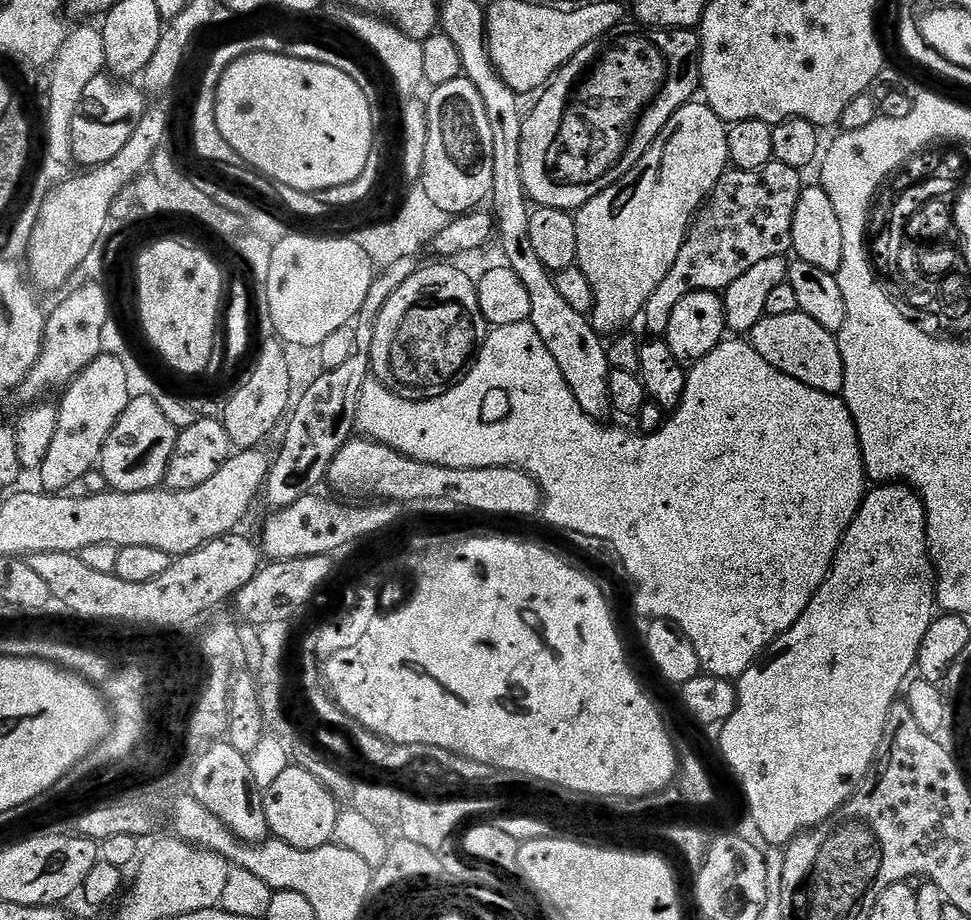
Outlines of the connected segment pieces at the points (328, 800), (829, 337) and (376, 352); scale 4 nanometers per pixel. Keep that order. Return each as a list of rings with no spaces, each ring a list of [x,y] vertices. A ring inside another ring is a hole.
[[[289,766],[275,779],[272,786],[263,789],[262,792],[269,833],[275,839],[286,842],[303,852],[321,848],[322,845],[331,841],[331,834],[334,831],[334,824],[338,813],[338,805],[336,806],[336,800],[332,796],[335,796],[333,789],[326,787],[307,767],[296,768],[296,766]]]
[[[804,312],[778,314],[760,319],[750,333],[750,343],[774,370],[790,374],[798,382],[814,390],[822,390],[831,396],[839,396],[844,391],[844,363],[840,353],[839,339],[833,333],[822,330],[814,318]]]
[[[436,263],[440,264],[432,264],[429,268],[420,268],[413,276],[412,273],[405,275],[402,286],[394,291],[394,294],[391,294],[389,301],[382,306],[380,317],[377,320],[377,330],[374,332],[371,371],[380,378],[384,378],[384,375],[388,372],[388,377],[386,377],[388,389],[394,394],[398,394],[407,400],[429,400],[435,396],[441,396],[447,388],[451,388],[452,385],[468,371],[470,361],[475,357],[480,345],[484,343],[485,335],[490,328],[490,325],[484,321],[484,315],[482,314],[480,303],[478,302],[478,294],[476,293],[477,281],[475,279],[471,280],[462,269],[455,268],[455,266],[452,265],[455,263]]]

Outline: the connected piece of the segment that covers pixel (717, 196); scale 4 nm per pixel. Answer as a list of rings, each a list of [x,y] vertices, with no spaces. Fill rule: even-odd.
[[[775,162],[762,166],[762,170],[742,170],[732,168],[725,172],[724,177],[714,186],[712,195],[701,204],[688,227],[686,238],[682,242],[682,250],[678,250],[678,258],[674,266],[670,266],[670,274],[662,278],[658,290],[650,294],[642,313],[642,321],[649,328],[651,335],[663,337],[668,330],[670,314],[674,306],[686,294],[705,290],[723,290],[732,285],[735,280],[742,278],[750,266],[763,262],[771,256],[784,256],[792,246],[792,223],[794,210],[798,206],[798,198],[802,181],[797,169],[777,164]]]

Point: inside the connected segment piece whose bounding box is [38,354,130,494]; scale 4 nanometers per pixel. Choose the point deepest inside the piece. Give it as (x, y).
(92, 403)

